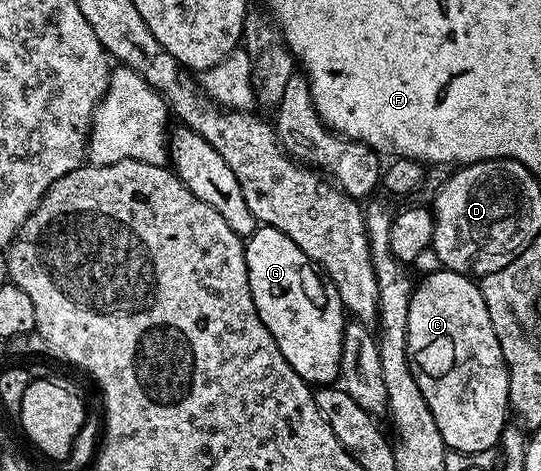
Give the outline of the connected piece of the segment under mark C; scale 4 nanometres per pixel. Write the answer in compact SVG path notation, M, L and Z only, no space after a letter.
M441 268L425 275L422 283L410 291L410 319L406 333L406 348L410 351L410 367L416 384L440 428L447 450L461 454L479 454L494 450L502 441L510 408L510 369L506 367L503 349L492 328L488 308L484 304L482 287L473 277L455 270Z

